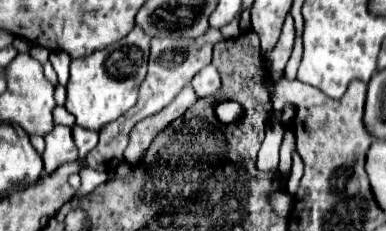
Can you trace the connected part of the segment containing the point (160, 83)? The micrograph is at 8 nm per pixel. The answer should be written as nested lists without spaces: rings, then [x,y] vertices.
[[[208,29],[204,37],[190,39],[190,41],[178,41],[168,37],[154,37],[150,41],[150,61],[148,61],[148,75],[140,85],[138,93],[138,121],[162,111],[180,91],[184,85],[192,81],[192,77],[206,65],[210,65],[212,59],[212,47],[222,39],[222,33],[216,29]]]

